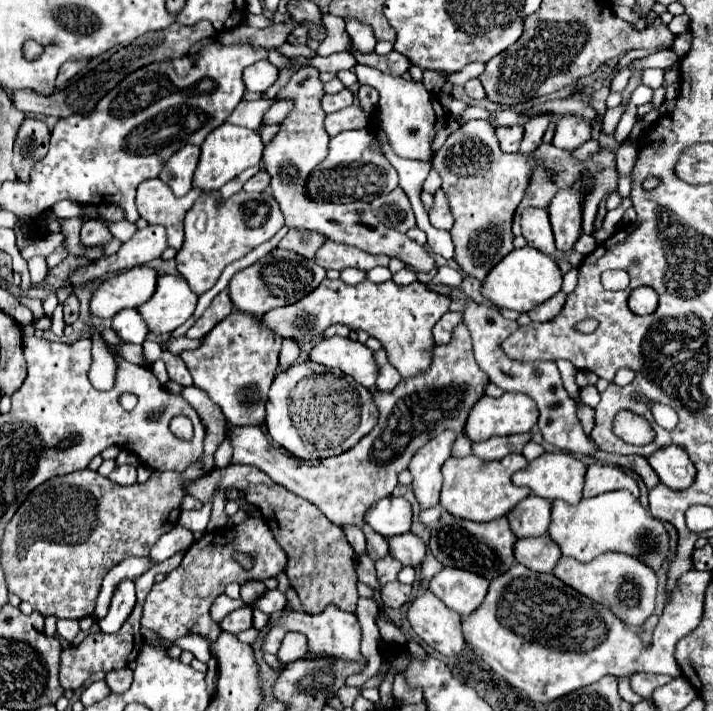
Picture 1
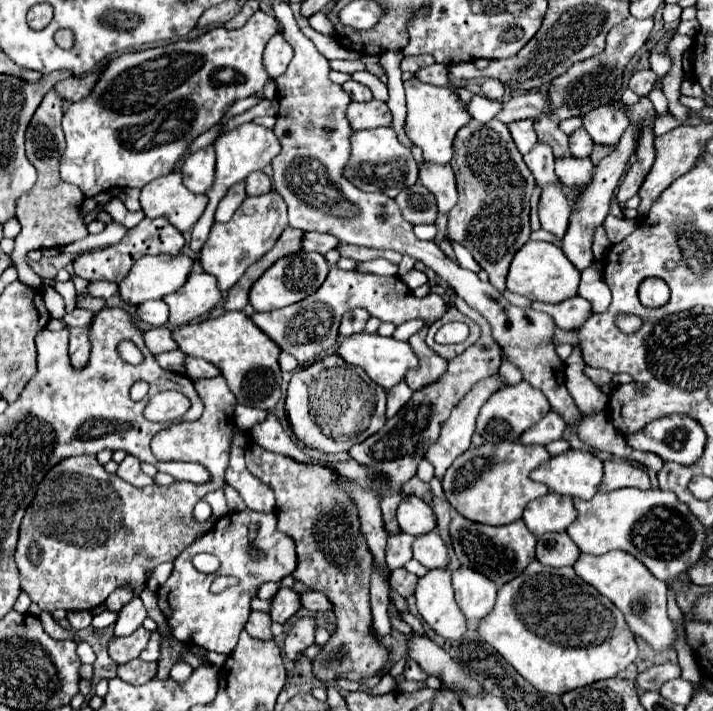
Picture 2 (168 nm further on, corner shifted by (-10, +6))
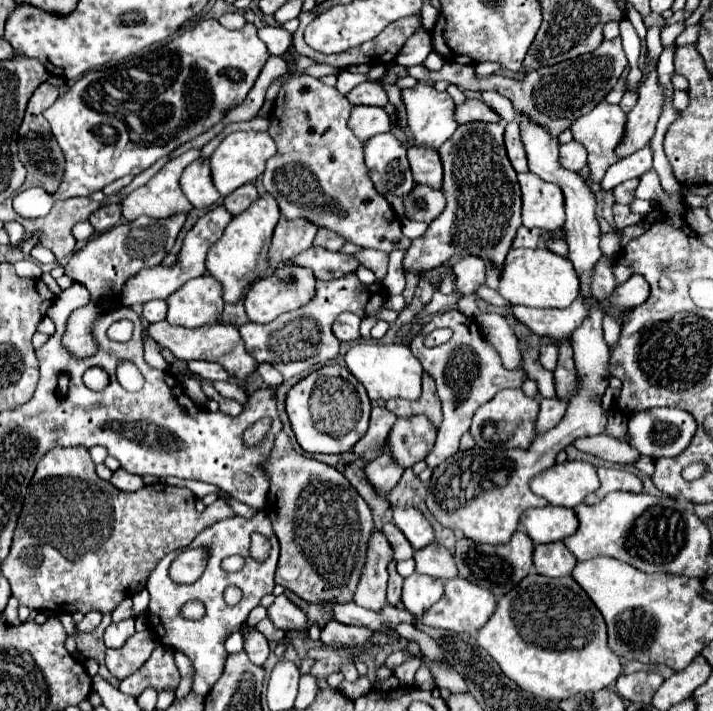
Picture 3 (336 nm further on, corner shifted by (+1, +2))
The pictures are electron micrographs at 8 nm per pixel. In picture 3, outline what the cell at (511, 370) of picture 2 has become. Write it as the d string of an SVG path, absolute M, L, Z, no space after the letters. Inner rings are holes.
M482 313L478 319L480 329L484 333L484 337L496 345L496 351L502 357L502 363L508 369L516 369L520 365L520 351L518 351L518 339L514 335L514 331L510 329L510 325L506 323L506 319L500 313Z

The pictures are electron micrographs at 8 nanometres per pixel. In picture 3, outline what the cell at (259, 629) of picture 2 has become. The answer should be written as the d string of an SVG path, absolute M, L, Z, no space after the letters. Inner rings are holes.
M250 629L246 639L244 639L244 651L248 653L250 661L256 665L262 665L270 653L266 637L258 629Z

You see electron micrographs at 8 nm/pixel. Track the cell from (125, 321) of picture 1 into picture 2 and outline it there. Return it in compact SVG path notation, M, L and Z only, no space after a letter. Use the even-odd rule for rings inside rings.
M147 301L147 303L137 305L137 315L143 323L153 325L153 327L161 327L169 319L169 309L163 301Z

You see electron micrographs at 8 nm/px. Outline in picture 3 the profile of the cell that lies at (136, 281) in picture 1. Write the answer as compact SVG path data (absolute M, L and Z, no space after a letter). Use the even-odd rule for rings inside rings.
M222 205L212 209L212 211L208 211L206 215L202 215L198 219L198 223L184 237L182 259L178 259L170 267L158 265L158 267L152 267L152 269L142 269L140 275L128 279L128 283L122 289L122 303L124 305L134 305L134 303L146 303L146 301L152 301L152 299L166 299L168 295L178 291L188 279L204 275L206 273L206 253L222 237L222 233L224 233L226 225L230 223L230 219L232 219L232 215Z

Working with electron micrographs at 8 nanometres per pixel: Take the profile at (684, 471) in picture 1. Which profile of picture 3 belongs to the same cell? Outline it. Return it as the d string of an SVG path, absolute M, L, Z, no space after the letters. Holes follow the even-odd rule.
M658 407L658 409L648 409L648 411L638 411L636 415L630 415L628 423L628 433L630 433L630 445L638 449L642 455L648 455L652 459L660 457L674 457L680 451L684 451L690 443L690 439L696 433L696 419L684 411L684 409L668 409L668 407Z

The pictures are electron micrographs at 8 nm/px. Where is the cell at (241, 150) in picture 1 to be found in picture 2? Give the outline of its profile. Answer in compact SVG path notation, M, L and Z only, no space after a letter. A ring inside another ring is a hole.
M253 121L249 123L243 123L243 125L237 125L235 129L231 131L225 131L223 135L219 135L213 143L215 147L215 153L217 153L217 167L215 167L215 183L211 185L211 191L207 191L207 197L209 197L209 205L203 213L203 217L197 221L197 225L193 227L191 231L191 243L189 247L197 253L199 247L203 247L203 243L207 241L207 235L209 235L209 229L213 225L213 215L215 215L215 209L217 209L217 203L223 199L223 195L227 193L227 189L243 179L247 179L249 173L253 171L261 171L263 167L267 167L271 163L271 159L281 151L281 145L275 137L275 133L271 129L265 129Z

